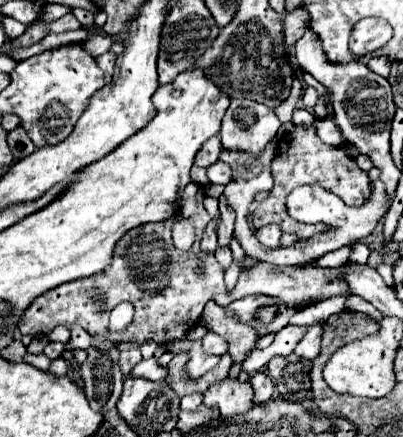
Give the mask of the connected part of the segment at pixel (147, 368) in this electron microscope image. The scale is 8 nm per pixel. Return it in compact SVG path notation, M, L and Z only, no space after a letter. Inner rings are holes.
M150 358L150 360L142 360L130 376L142 376L142 378L150 378L150 380L162 380L168 376L168 368L166 366L160 366L156 362L156 358Z

